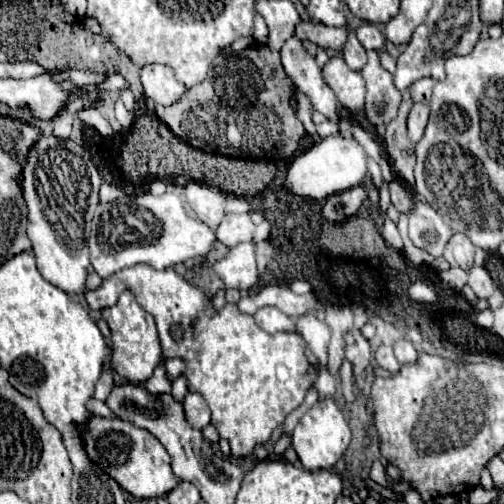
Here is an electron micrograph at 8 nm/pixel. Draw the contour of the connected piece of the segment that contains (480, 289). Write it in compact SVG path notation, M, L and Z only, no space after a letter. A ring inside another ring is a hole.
M477 266L469 270L469 286L481 300L489 300L491 294L495 292L495 284L493 284L489 272L485 268L477 268Z

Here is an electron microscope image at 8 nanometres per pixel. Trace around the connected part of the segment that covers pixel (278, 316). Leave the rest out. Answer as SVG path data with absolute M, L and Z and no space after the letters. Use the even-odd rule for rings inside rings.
M265 306L265 308L257 310L255 312L255 322L261 330L265 330L269 334L295 332L295 322L275 306Z

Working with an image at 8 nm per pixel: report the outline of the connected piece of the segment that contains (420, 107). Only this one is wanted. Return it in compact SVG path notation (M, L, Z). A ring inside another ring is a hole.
M415 102L407 116L407 130L409 130L409 138L413 140L413 144L417 144L417 140L421 140L427 120L429 120L429 106Z

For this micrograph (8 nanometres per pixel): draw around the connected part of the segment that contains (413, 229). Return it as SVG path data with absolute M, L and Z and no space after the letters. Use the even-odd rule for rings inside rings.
M423 200L417 202L417 206L409 214L409 238L411 242L433 254L435 258L443 254L445 244L453 236L451 228L443 222L443 218Z

